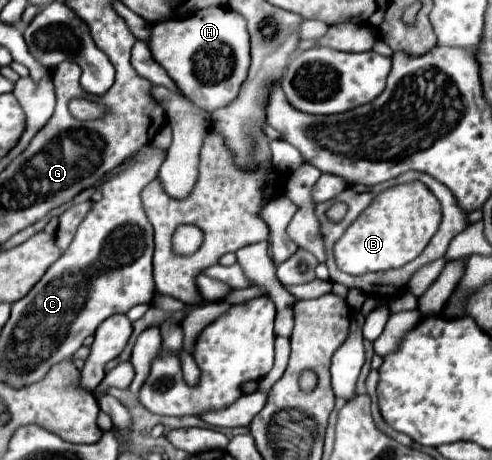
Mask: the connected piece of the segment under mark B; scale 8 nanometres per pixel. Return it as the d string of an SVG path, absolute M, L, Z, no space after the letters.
M403 183L381 191L371 205L347 227L333 247L338 268L351 275L386 271L404 266L421 254L433 237L433 225L441 223L441 207L435 195L419 183Z

